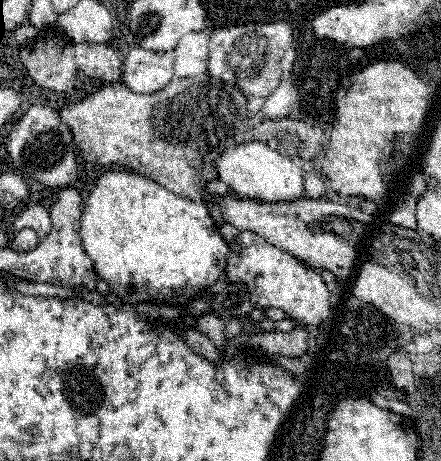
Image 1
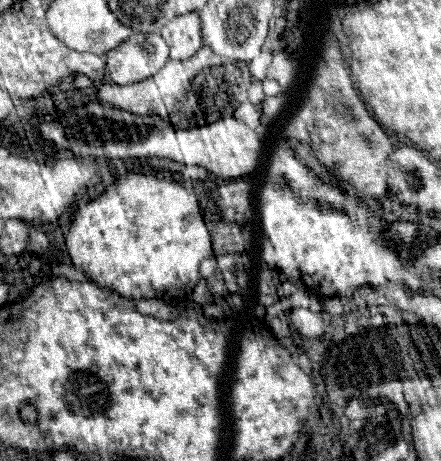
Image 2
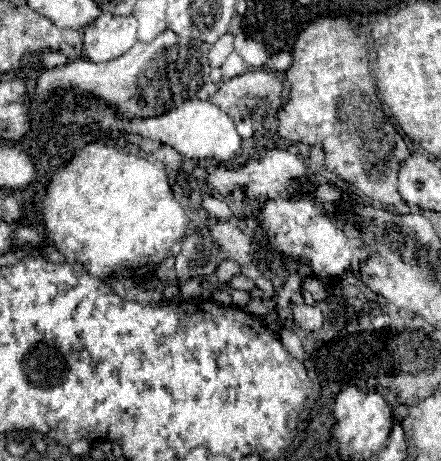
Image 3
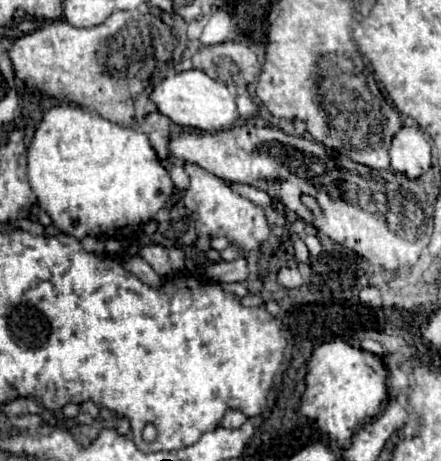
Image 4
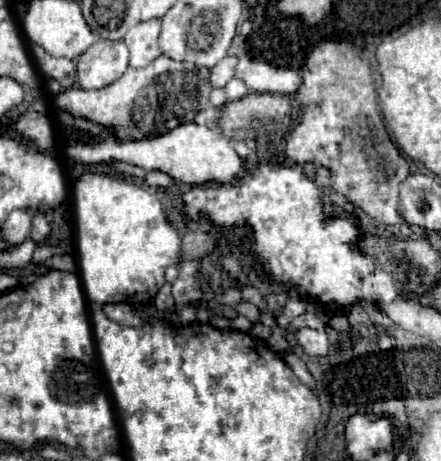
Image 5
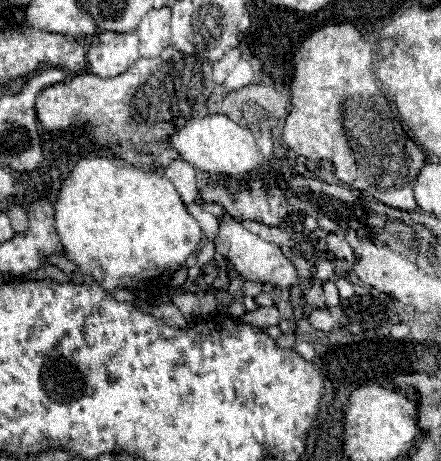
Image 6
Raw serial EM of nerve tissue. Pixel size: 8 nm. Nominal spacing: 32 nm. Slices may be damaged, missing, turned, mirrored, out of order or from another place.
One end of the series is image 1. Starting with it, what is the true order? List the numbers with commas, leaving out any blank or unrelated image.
1, 4, 6, 3, 5, 2

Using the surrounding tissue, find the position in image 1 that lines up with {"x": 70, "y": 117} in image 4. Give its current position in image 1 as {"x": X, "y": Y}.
{"x": 126, "y": 182}

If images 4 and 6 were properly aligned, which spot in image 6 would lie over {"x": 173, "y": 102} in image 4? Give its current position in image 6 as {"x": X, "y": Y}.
{"x": 199, "y": 148}

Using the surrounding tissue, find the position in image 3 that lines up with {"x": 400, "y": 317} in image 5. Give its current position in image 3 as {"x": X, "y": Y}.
{"x": 395, "y": 295}

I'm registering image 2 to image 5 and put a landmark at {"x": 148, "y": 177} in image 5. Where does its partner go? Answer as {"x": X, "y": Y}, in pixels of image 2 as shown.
{"x": 187, "y": 171}

